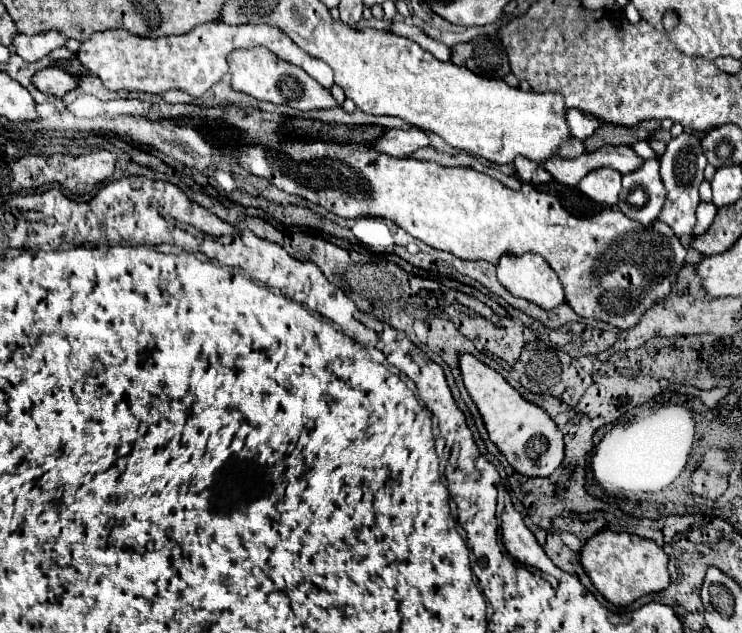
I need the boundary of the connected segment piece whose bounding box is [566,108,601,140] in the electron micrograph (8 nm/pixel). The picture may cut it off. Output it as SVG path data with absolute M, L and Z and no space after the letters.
M574 108L574 110L568 110L566 120L568 120L568 124L570 124L572 136L578 138L578 140L588 138L588 136L601 125L600 122L584 116L584 114L582 114L580 110L576 110L576 108Z

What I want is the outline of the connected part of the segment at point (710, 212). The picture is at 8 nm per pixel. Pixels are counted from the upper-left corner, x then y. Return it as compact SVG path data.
M700 202L698 204L698 208L696 208L696 218L698 218L698 222L696 222L696 228L694 228L694 236L700 236L700 234L704 234L706 230L708 230L708 226L714 222L714 216L716 216L716 206L710 202L710 204L706 204L706 202Z

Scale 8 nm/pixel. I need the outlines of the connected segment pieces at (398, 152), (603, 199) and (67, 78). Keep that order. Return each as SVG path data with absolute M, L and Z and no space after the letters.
M410 128L410 130L386 130L386 134L370 144L374 150L386 152L392 158L404 158L420 148L430 148L430 140L424 130Z
M596 168L578 182L578 190L584 192L594 202L614 206L618 202L618 192L622 188L620 180L622 180L622 174L618 170Z
M48 66L48 68L40 70L40 72L36 72L34 78L32 78L34 86L36 86L40 92L50 94L50 96L60 96L60 98L62 98L66 92L74 90L74 88L78 86L78 80L80 80L78 76L68 74L68 72L64 72L62 68L56 68L56 66Z

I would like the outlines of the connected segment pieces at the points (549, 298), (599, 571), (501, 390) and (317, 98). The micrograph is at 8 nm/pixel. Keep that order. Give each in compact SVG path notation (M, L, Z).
M526 252L526 254L520 254L520 256L502 254L500 262L496 264L496 274L498 274L500 284L512 296L534 302L536 306L540 306L544 310L552 310L552 308L556 308L556 306L560 306L564 302L564 290L562 290L562 284L558 280L556 272L538 254L532 254L532 252Z
M602 530L596 532L580 552L580 562L598 588L598 592L612 604L616 606L626 606L638 600L640 596L652 594L652 592L662 592L670 584L670 574L668 574L668 556L666 552L648 538L640 538L636 534L628 532L610 532Z
M460 354L458 366L464 386L484 420L488 438L506 456L508 464L522 476L550 476L564 460L564 436L550 416L540 406L524 400L496 370L488 368L472 354Z
M248 48L248 50L232 50L228 54L230 74L232 74L232 88L244 94L254 96L256 100L268 100L274 104L286 104L298 110L320 110L336 106L332 92L320 86L314 78L310 78L302 68L280 60L268 48Z

